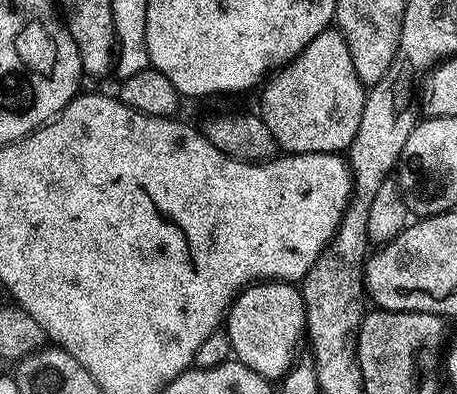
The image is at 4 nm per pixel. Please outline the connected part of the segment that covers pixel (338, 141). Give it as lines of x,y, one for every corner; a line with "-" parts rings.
326,28
314,39
310,39
310,43
306,43
306,47
296,58
271,74
267,85
260,99
258,115
266,123
266,127
270,127
270,135
274,135
277,146
285,154
340,155
352,146
354,135
358,135
358,125
362,123
366,86
358,79
358,71
354,69
354,59
350,57
350,47
339,28

